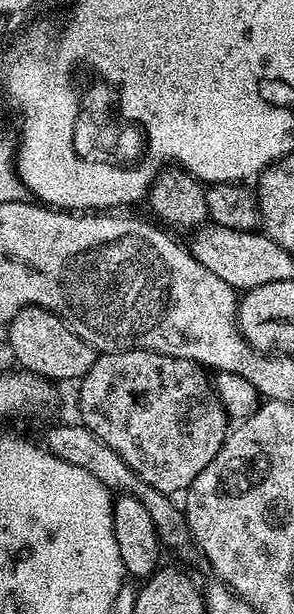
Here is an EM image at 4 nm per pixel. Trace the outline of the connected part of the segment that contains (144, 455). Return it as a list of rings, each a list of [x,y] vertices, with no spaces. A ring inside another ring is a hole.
[[[141,348],[125,352],[106,352],[97,355],[90,370],[79,381],[80,416],[79,423],[84,424],[130,470],[134,470],[154,490],[169,494],[183,493],[210,466],[224,444],[224,438],[230,428],[228,413],[224,411],[219,398],[216,397],[210,376],[201,365],[193,360],[170,358],[157,352],[147,352]]]

